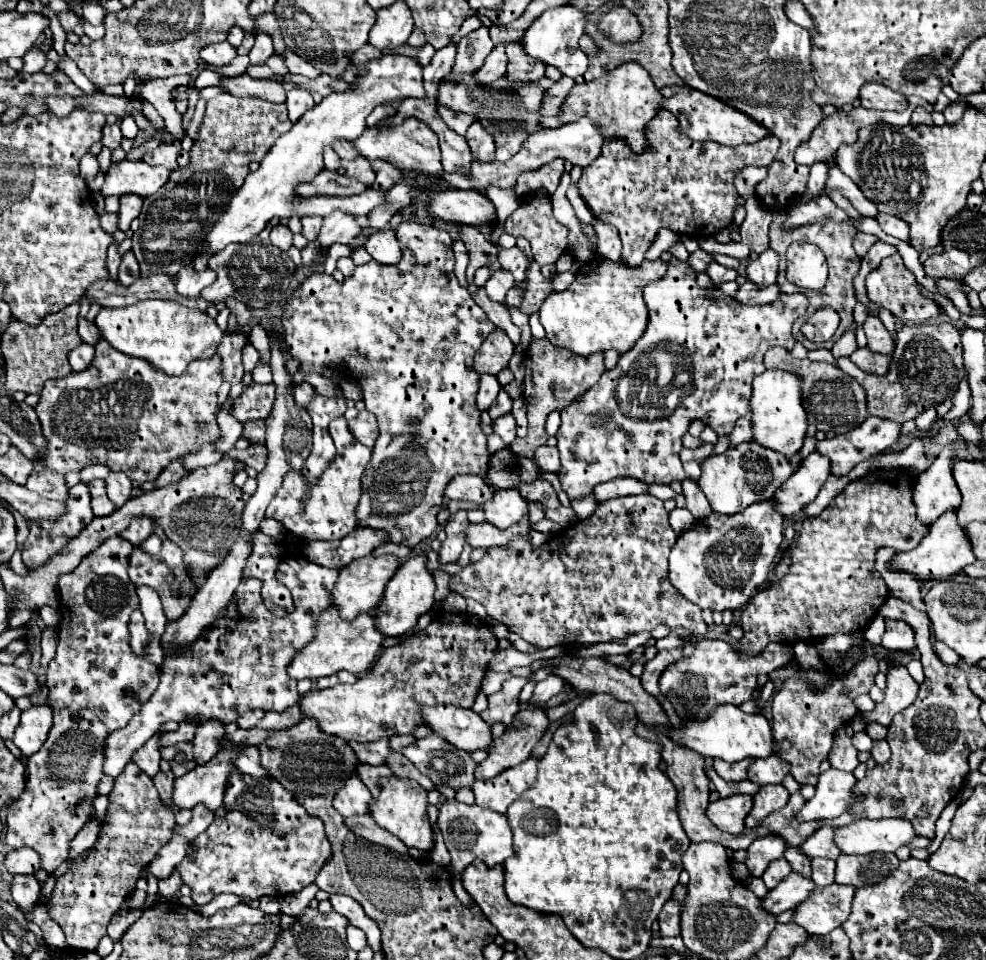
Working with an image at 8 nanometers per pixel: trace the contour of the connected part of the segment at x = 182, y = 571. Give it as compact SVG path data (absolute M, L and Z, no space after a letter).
M168 537L162 539L162 553L160 555L148 555L148 553L132 553L130 557L130 581L140 587L140 585L148 585L154 591L158 591L158 597L164 605L164 613L168 617L168 621L176 621L186 613L186 607L190 607L190 599L194 599L198 587L194 587L194 581L190 579L188 567L182 559L182 549L172 543Z

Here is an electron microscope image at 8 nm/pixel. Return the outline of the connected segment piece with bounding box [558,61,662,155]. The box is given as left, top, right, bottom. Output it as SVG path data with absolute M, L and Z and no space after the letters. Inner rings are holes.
M630 61L590 83L584 83L584 89L578 89L578 85L574 85L558 119L562 125L570 125L580 117L590 117L598 131L602 131L604 139L622 139L634 153L640 155L642 151L646 151L646 147L650 147L646 139L646 125L656 115L660 101L662 95L652 83L648 71Z

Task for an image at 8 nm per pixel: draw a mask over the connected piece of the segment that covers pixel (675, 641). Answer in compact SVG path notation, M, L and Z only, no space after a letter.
M672 631L672 635L656 641L656 647L658 647L658 649L668 649L668 651L670 651L670 649L676 649L676 647L682 647L682 645L684 645L682 637L680 637L678 633L674 633L674 631Z

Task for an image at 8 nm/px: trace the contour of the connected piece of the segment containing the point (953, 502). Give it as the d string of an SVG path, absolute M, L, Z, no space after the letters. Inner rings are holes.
M944 447L942 453L936 457L934 465L914 477L912 499L920 523L932 525L942 513L958 509L962 497L952 477L954 461L956 459L950 447Z

